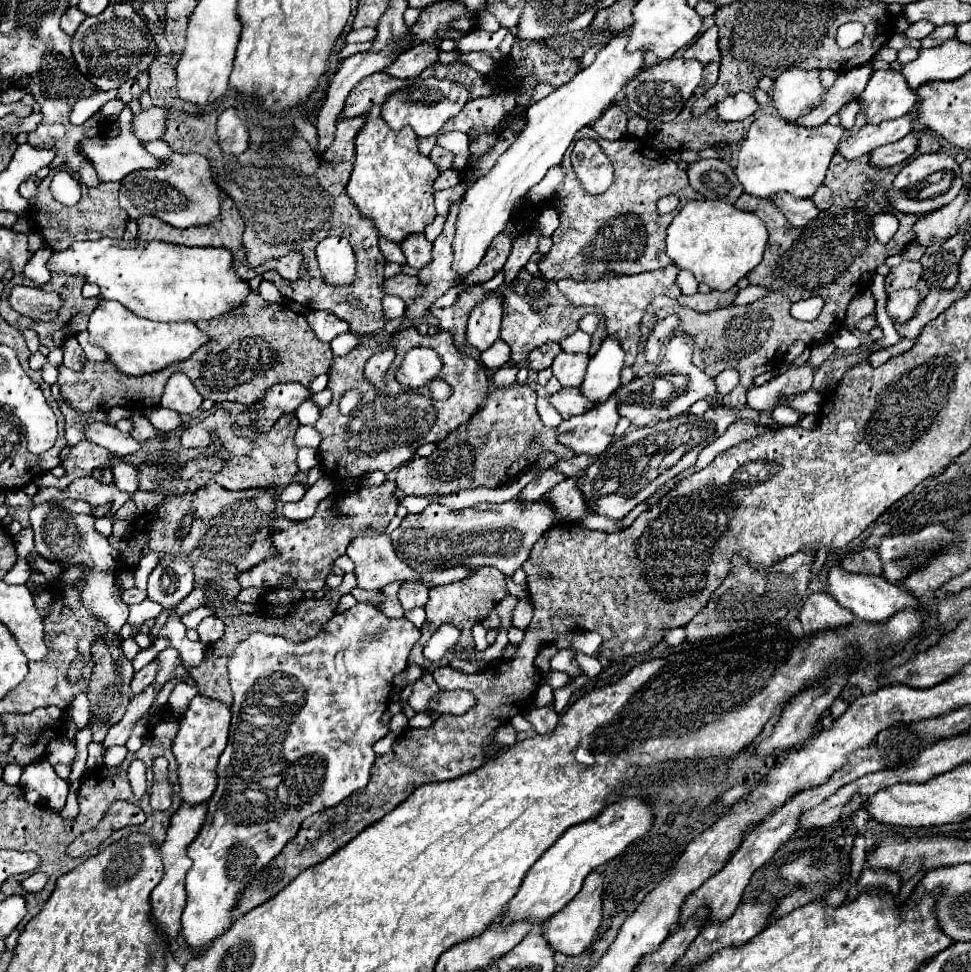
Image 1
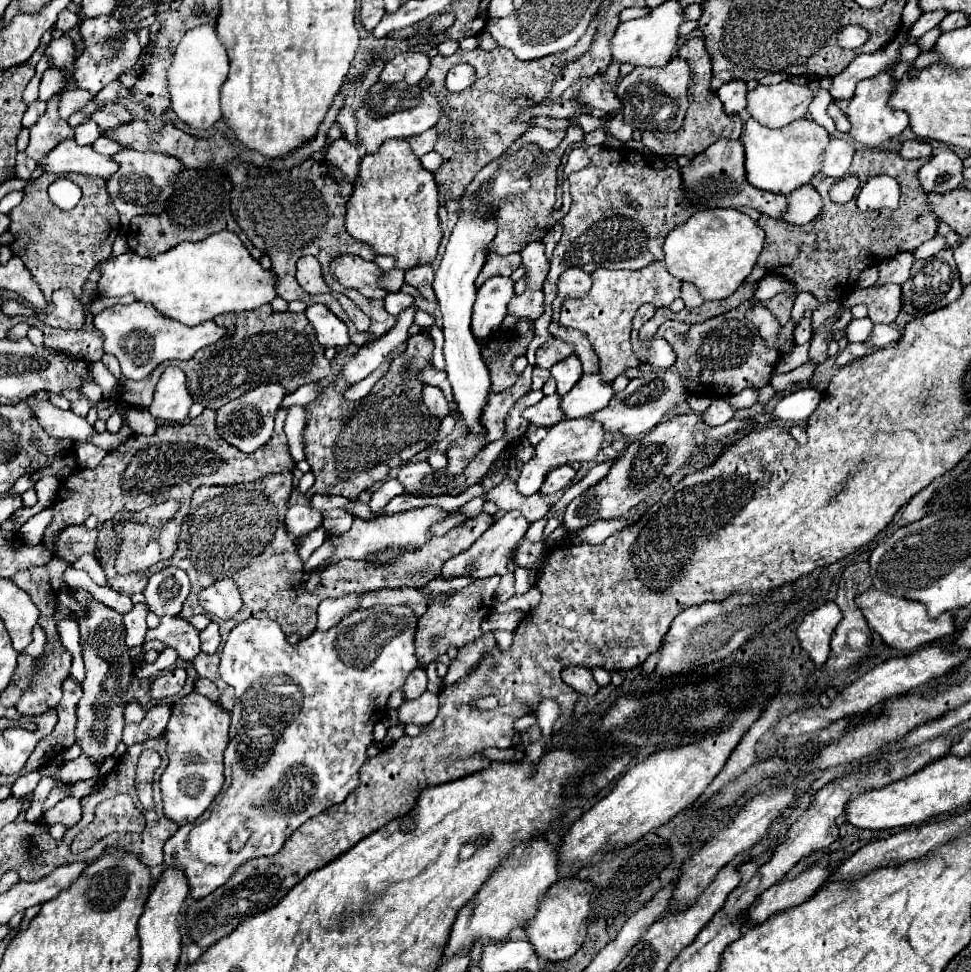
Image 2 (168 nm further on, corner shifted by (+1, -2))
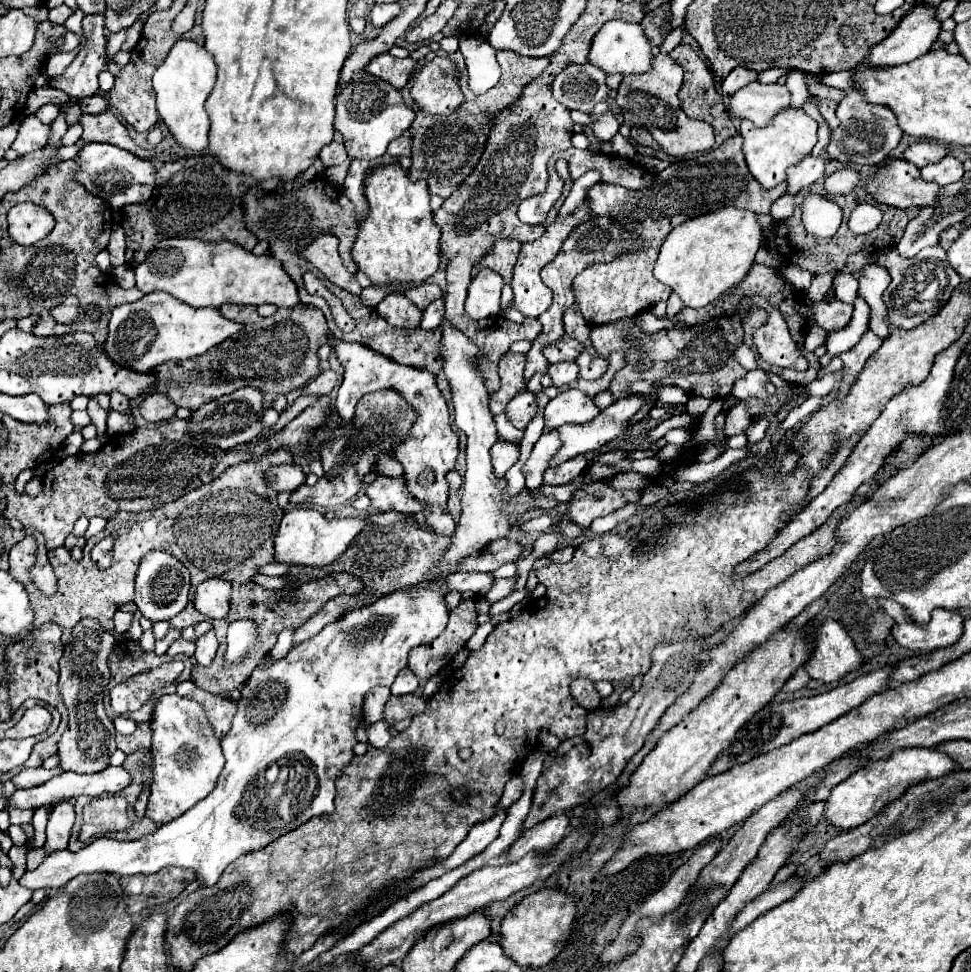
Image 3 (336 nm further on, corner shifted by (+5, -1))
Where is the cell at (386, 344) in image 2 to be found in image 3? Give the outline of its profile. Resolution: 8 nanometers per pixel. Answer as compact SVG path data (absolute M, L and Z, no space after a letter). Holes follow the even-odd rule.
M326 370L326 372L318 374L314 380L310 380L302 388L302 396L324 396L324 394L330 394L330 390L336 386L336 378L338 378L338 374L334 370Z

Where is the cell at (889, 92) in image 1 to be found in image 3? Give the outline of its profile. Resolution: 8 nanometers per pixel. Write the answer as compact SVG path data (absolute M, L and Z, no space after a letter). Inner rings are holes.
M850 90L846 94L846 98L838 104L836 116L840 118L840 126L832 130L830 144L826 146L826 154L830 160L878 166L890 156L890 152L898 146L902 138L902 130L896 122L894 112L890 112L886 106L868 104L858 90Z

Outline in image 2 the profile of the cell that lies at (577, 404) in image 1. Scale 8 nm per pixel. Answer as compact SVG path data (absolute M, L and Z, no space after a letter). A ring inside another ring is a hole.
M558 393L548 395L548 397L544 397L540 403L536 403L536 405L532 405L532 407L524 409L522 417L528 419L530 423L534 423L534 425L552 427L552 425L556 425L558 421L564 419L560 401L562 401L562 397L560 397Z

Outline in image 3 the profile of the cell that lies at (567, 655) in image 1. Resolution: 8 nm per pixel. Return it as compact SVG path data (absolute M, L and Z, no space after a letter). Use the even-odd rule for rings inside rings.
M578 678L578 680L574 680L572 682L572 696L574 696L574 700L582 706L582 708L586 708L586 710L594 710L594 708L598 708L600 706L600 696L598 696L598 692L594 690L594 682L590 682L590 680L586 680L586 678Z

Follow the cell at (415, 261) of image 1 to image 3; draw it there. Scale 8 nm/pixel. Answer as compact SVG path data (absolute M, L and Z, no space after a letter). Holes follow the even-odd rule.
M420 284L416 288L412 286L410 290L406 290L406 298L410 302L414 302L420 310L424 310L430 302L434 302L434 300L438 300L442 296L444 296L444 292L440 290L438 284Z

